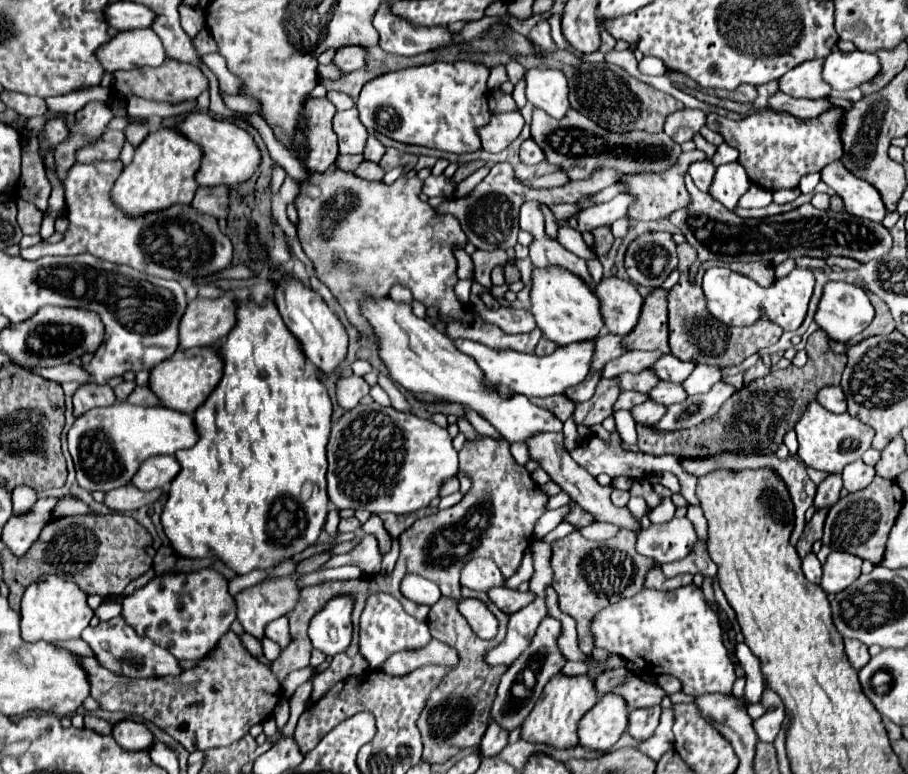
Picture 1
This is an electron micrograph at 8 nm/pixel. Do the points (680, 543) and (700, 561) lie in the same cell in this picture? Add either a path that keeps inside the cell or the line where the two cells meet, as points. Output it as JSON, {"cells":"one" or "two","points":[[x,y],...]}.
{"cells":"two","points":[[661,565],[686,558],[699,539]]}

